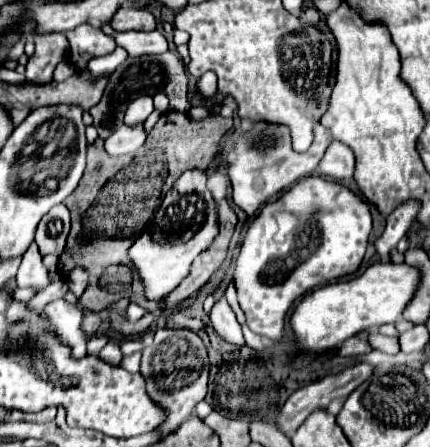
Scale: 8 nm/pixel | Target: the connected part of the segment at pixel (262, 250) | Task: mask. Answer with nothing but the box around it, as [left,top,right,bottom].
[234,175,372,341]

